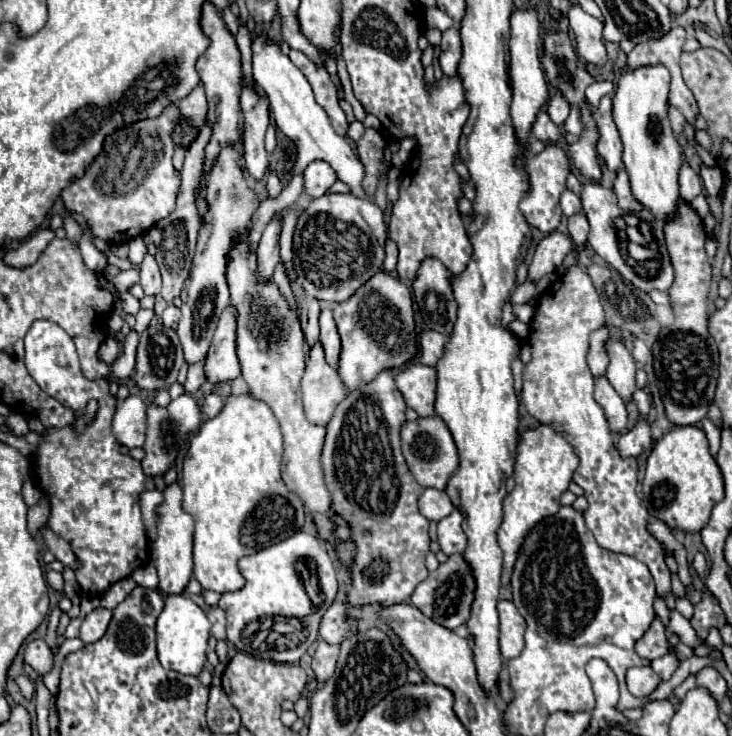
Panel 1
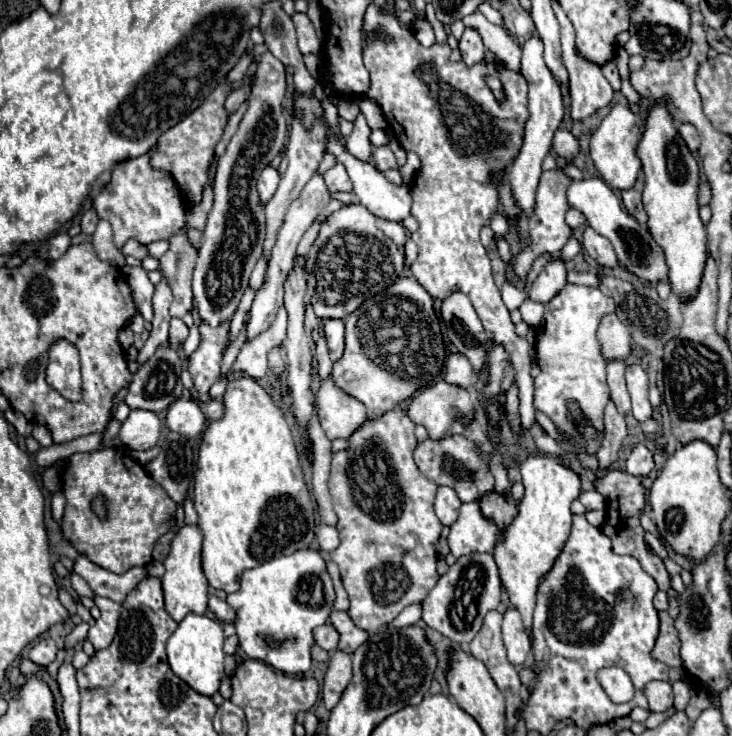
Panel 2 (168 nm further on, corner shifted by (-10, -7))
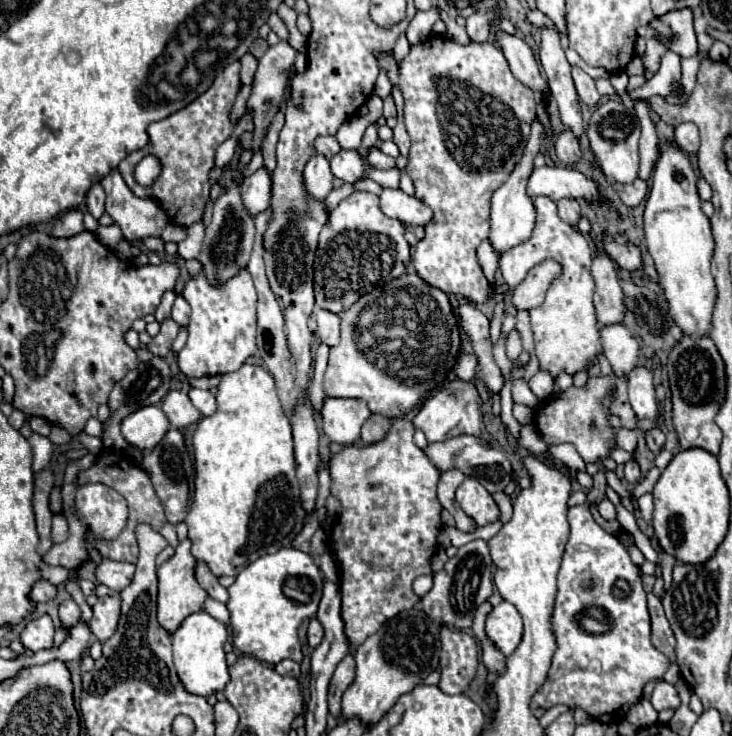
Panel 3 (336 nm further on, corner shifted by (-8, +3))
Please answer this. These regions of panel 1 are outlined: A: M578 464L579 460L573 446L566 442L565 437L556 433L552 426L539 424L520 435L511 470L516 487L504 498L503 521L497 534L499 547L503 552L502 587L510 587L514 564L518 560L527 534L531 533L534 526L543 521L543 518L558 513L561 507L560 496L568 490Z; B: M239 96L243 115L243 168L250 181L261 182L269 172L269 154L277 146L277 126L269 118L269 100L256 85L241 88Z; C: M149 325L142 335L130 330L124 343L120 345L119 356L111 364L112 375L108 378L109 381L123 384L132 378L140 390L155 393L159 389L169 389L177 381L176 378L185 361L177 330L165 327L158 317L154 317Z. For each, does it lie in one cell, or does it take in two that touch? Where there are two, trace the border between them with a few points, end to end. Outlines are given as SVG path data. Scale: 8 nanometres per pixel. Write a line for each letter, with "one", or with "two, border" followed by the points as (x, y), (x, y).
A: one
B: two, border (271, 122), (265, 129), (263, 136), (263, 147), (269, 153)
C: two, border (140, 335), (135, 356), (131, 377)

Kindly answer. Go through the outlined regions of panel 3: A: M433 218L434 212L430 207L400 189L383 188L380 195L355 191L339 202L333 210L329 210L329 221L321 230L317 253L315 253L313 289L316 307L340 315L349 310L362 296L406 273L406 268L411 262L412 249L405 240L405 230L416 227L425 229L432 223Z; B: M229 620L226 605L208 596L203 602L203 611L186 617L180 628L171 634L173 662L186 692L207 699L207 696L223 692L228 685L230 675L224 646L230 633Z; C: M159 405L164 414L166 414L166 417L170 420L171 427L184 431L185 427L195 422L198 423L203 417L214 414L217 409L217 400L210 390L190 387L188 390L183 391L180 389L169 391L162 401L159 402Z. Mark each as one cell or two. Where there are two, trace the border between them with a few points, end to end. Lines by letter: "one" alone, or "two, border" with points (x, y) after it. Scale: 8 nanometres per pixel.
A: two, border (379, 195), (379, 208), (386, 215), (398, 219), (407, 228)
B: two, border (202, 611), (209, 613), (227, 626)
C: two, border (186, 390), (187, 397), (202, 417)

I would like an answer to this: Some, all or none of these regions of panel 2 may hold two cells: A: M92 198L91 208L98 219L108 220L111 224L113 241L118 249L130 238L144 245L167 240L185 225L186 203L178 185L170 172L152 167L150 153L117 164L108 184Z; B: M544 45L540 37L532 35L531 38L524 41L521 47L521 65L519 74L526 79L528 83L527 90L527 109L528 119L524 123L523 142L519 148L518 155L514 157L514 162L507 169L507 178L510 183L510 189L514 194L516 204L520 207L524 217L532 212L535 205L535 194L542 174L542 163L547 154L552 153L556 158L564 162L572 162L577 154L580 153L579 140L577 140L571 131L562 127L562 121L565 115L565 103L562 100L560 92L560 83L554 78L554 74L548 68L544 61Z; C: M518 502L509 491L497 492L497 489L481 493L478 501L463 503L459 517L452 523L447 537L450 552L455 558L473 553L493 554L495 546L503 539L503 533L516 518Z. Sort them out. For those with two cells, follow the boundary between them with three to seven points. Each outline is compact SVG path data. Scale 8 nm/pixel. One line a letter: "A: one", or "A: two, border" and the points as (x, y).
A: one
B: two, border (562, 127), (552, 136), (550, 146), (552, 152)
C: two, border (477, 501), (479, 511), (497, 529), (496, 539), (498, 541)

